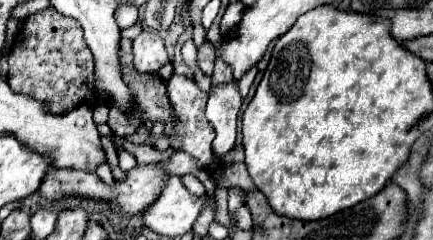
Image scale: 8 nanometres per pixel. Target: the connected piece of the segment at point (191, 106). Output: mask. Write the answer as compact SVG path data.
M174 74L168 84L168 98L170 98L170 104L178 116L178 122L174 124L170 136L172 136L172 146L178 148L178 150L186 150L188 154L192 154L198 164L202 168L208 168L212 166L216 160L214 160L214 152L212 152L212 140L214 140L214 128L210 126L210 122L206 120L204 116L204 108L206 108L206 100L208 100L208 94L202 92L196 82L192 78L186 78L186 76L178 76Z

